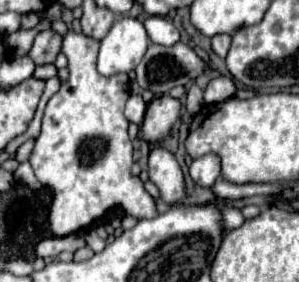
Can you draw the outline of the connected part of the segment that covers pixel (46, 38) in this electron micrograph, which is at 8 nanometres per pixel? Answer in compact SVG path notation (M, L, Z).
M52 29L48 31L40 31L34 39L34 45L30 49L30 57L36 65L44 65L44 63L54 63L58 51L62 47L62 37L58 33L54 33Z

